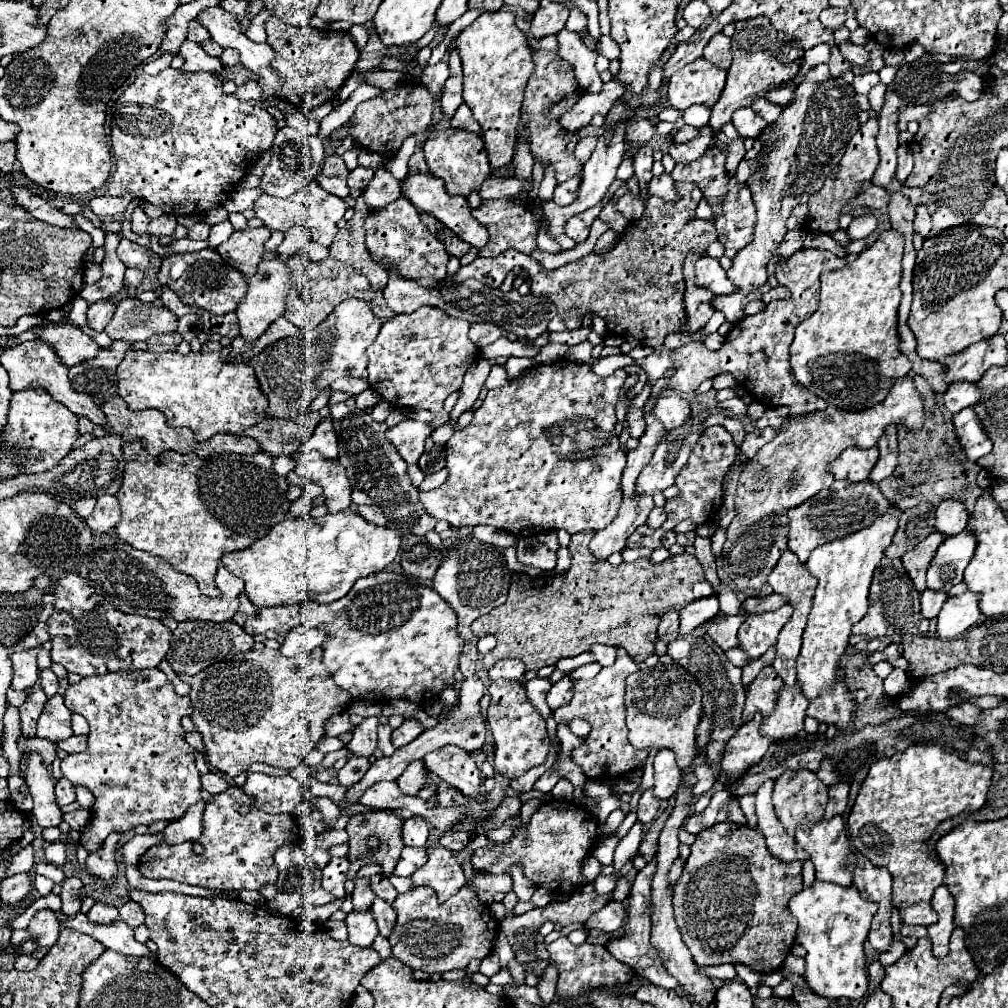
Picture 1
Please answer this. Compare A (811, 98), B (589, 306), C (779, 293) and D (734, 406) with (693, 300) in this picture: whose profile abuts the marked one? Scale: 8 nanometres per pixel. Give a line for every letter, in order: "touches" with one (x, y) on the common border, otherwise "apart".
A: touches (711, 303)
B: touches (685, 286)
C: apart
D: apart

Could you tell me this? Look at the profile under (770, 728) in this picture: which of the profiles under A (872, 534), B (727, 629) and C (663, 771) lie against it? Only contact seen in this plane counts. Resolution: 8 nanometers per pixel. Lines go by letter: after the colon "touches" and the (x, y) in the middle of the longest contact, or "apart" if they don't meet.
A: touches (804, 697)
B: apart
C: apart

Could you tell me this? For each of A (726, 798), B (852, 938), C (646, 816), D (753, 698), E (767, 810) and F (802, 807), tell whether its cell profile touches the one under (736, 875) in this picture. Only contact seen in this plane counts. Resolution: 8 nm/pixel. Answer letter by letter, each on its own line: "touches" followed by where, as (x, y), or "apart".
A: touches (721, 822)
B: touches (793, 914)
C: apart
D: apart
E: touches (773, 854)
F: apart

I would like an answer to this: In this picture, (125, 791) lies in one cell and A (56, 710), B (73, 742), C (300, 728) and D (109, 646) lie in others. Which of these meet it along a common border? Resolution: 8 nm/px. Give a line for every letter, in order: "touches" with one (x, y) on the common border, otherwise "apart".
A: touches (66, 706)
B: touches (83, 750)
C: touches (191, 705)
D: touches (119, 670)

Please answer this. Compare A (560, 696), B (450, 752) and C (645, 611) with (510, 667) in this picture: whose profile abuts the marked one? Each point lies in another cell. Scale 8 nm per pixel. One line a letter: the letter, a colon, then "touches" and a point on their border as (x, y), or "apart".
A: apart
B: apart
C: touches (510, 658)

